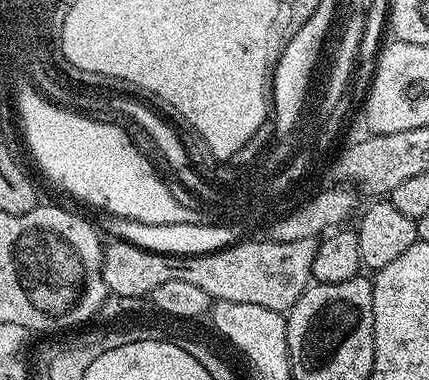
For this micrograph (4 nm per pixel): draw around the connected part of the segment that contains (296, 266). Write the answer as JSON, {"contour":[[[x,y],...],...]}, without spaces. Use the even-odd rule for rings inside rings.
{"contour":[[[301,238],[301,242],[251,239],[232,243],[232,248],[220,247],[204,256],[173,256],[147,246],[138,248],[127,240],[115,240],[103,250],[105,286],[112,296],[147,298],[153,290],[157,290],[157,286],[177,278],[180,282],[201,286],[201,290],[205,290],[205,294],[209,294],[215,302],[249,302],[249,306],[265,306],[265,310],[286,314],[313,283],[311,271],[318,243],[309,238]]]}

